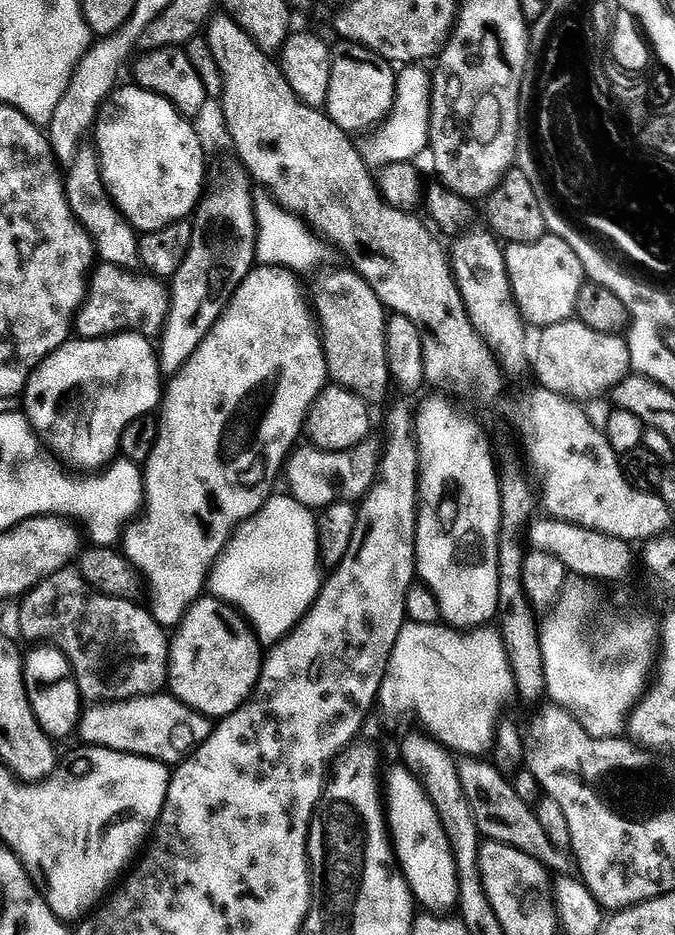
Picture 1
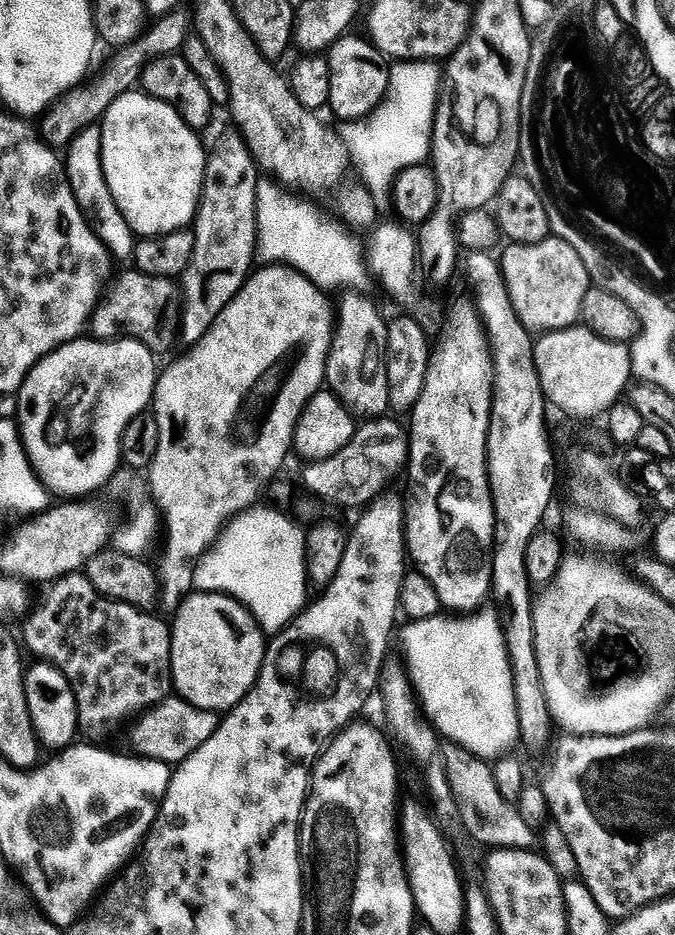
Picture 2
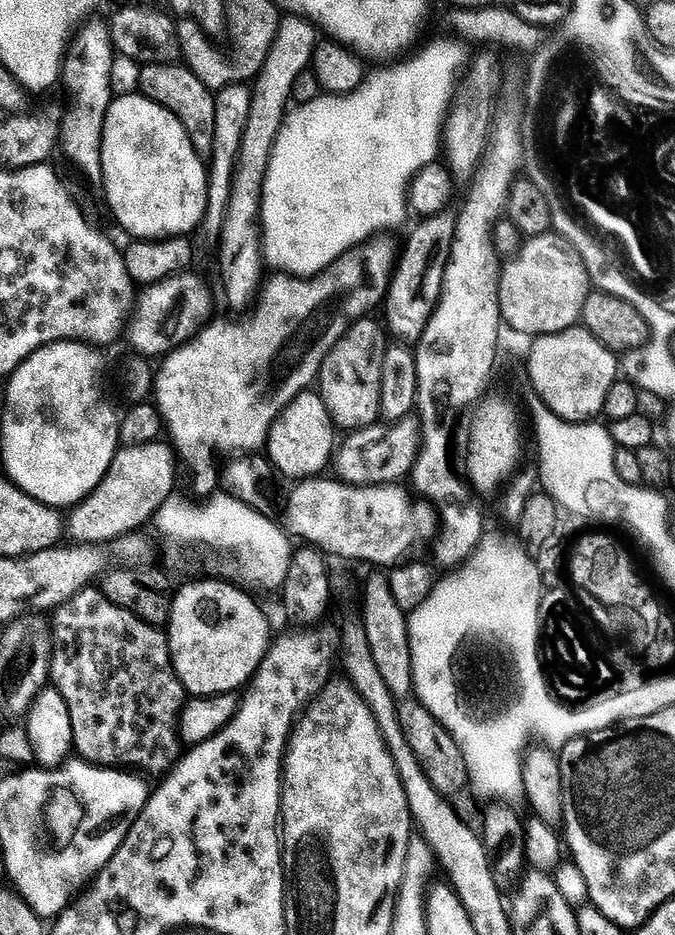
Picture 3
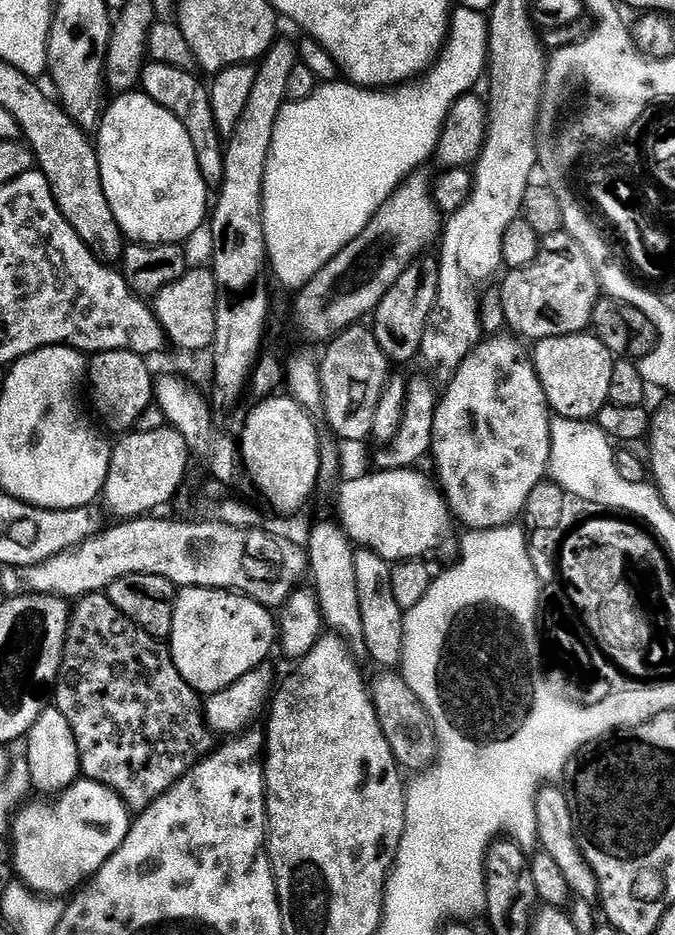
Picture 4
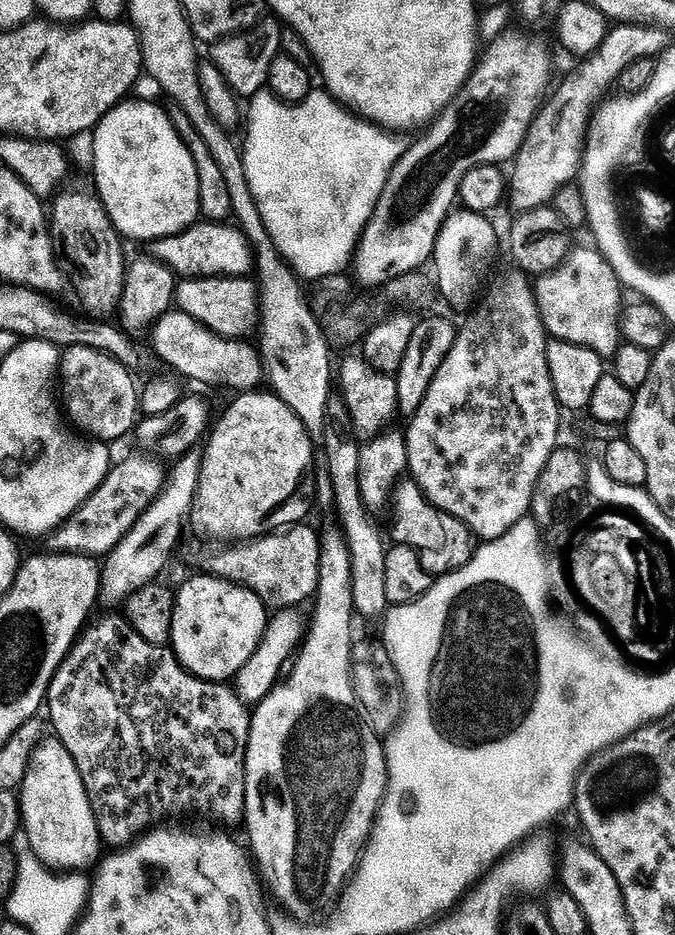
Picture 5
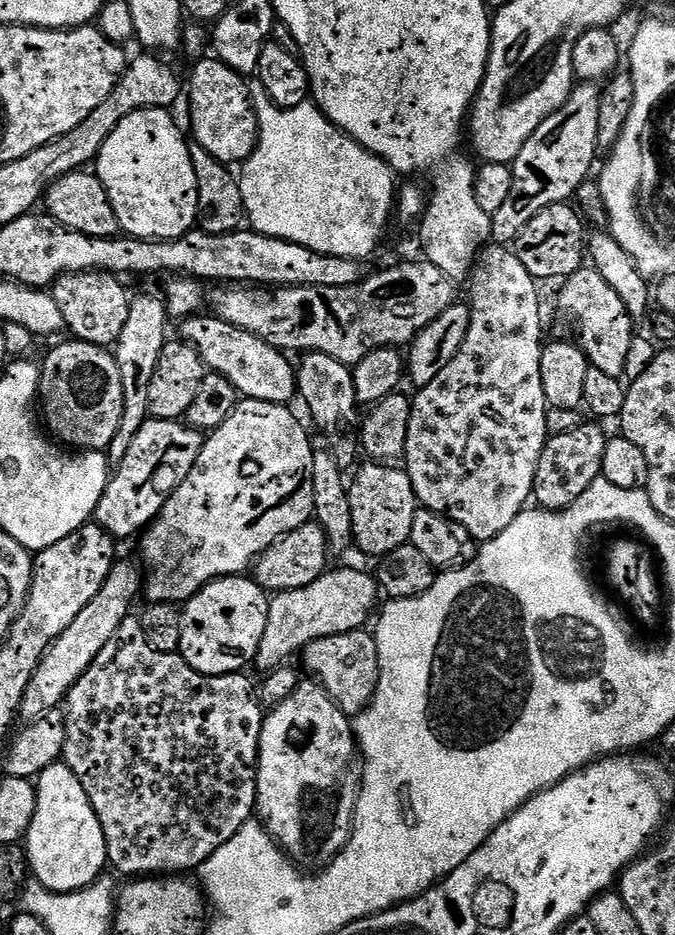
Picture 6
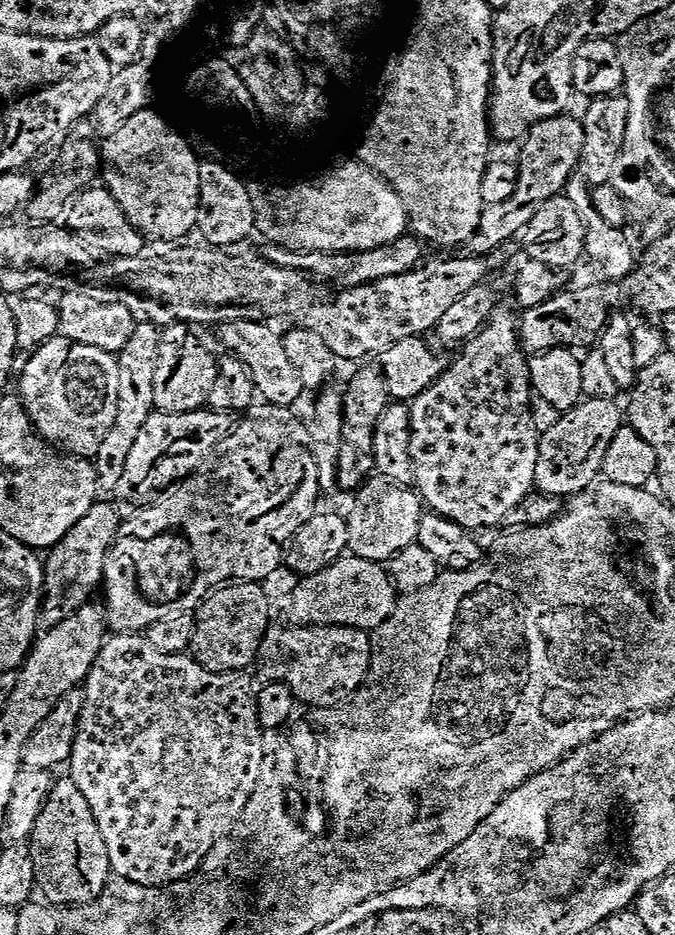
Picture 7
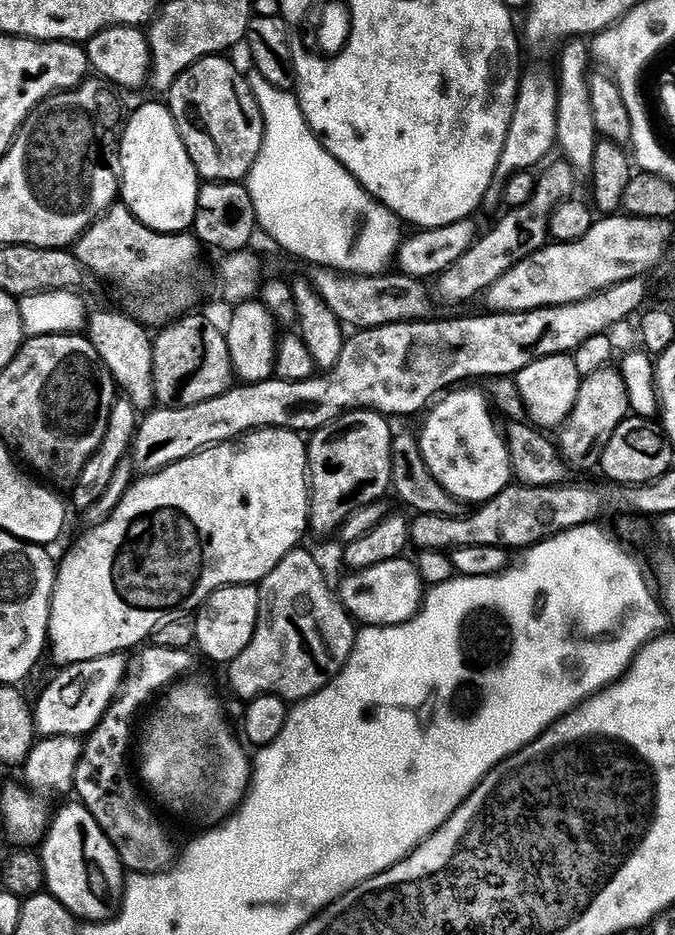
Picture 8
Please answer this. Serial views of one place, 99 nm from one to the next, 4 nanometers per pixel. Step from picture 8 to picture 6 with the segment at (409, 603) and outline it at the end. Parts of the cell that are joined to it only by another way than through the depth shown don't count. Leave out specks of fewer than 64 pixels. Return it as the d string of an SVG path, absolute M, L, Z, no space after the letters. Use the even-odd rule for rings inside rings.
M356 568L326 570L317 580L301 588L275 593L268 606L266 634L262 634L260 649L256 655L255 667L267 674L273 668L281 667L287 656L299 653L313 640L324 636L337 636L347 632L358 632L365 627L368 615L376 604L378 581L375 575L359 572Z

